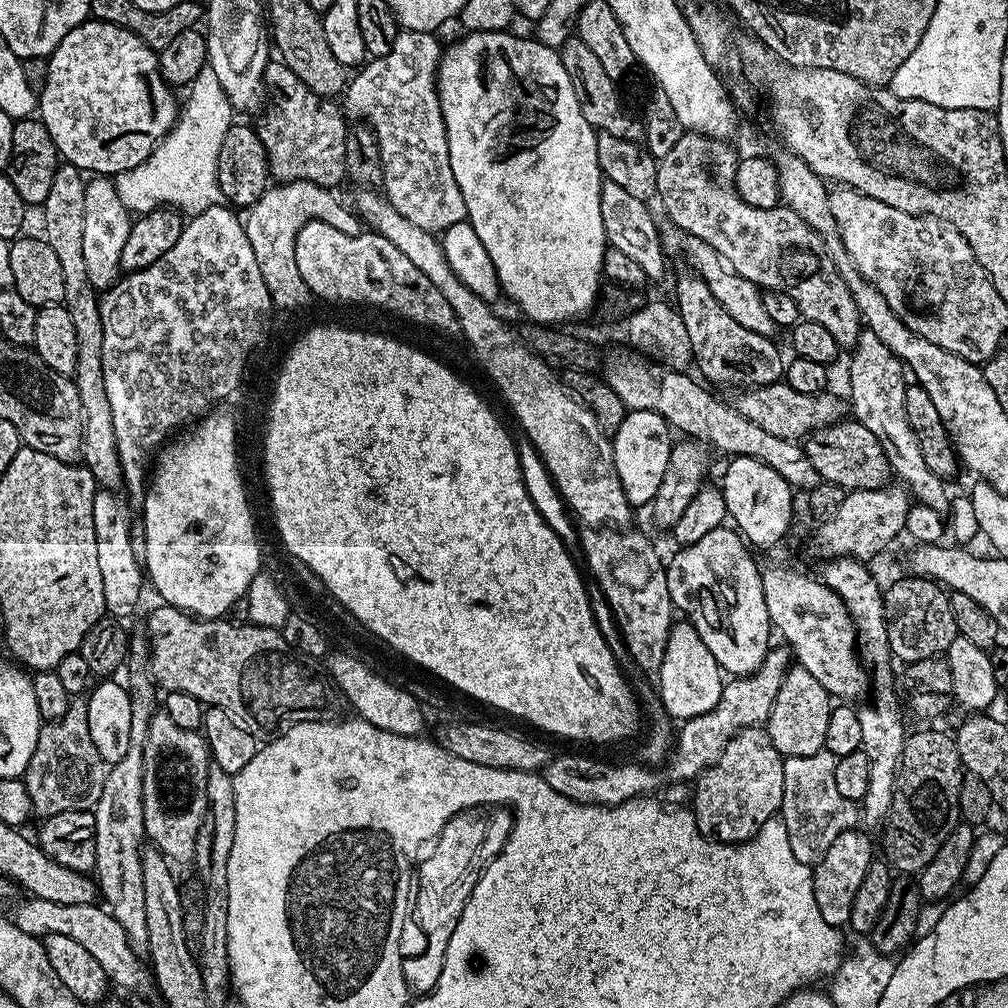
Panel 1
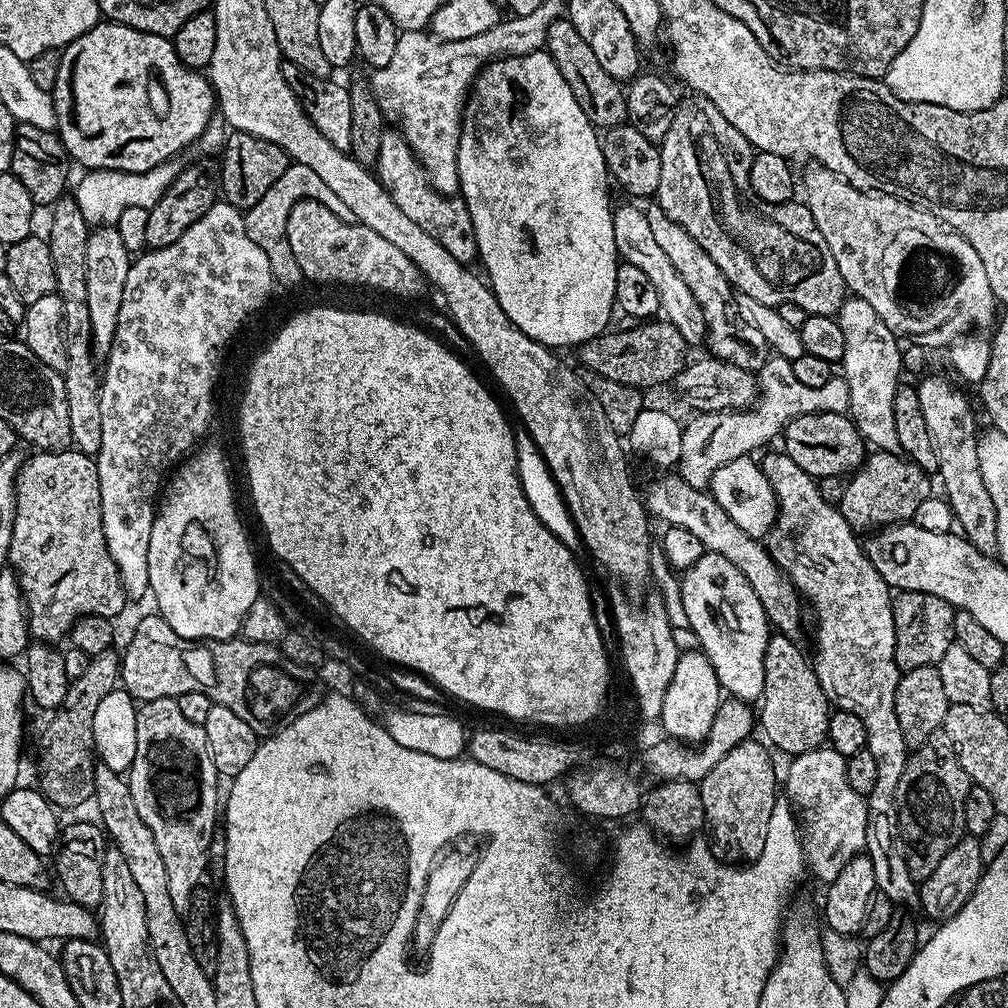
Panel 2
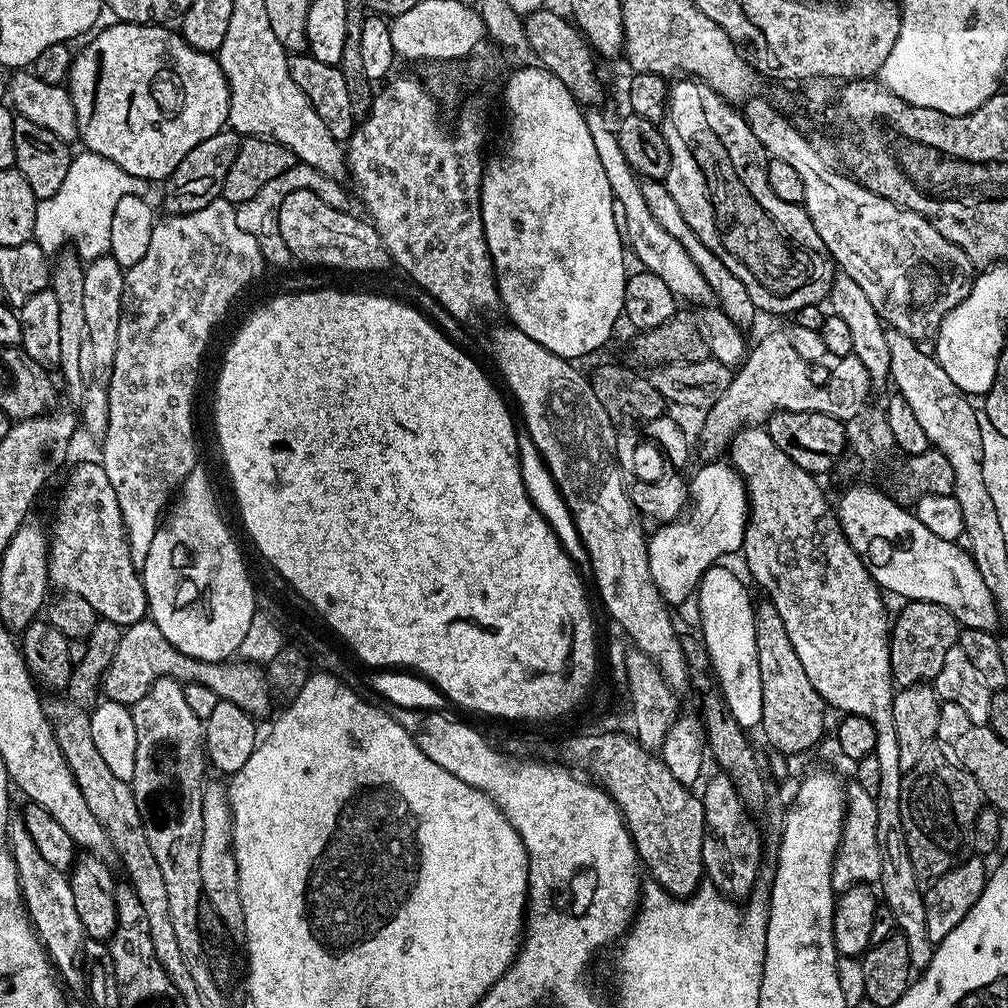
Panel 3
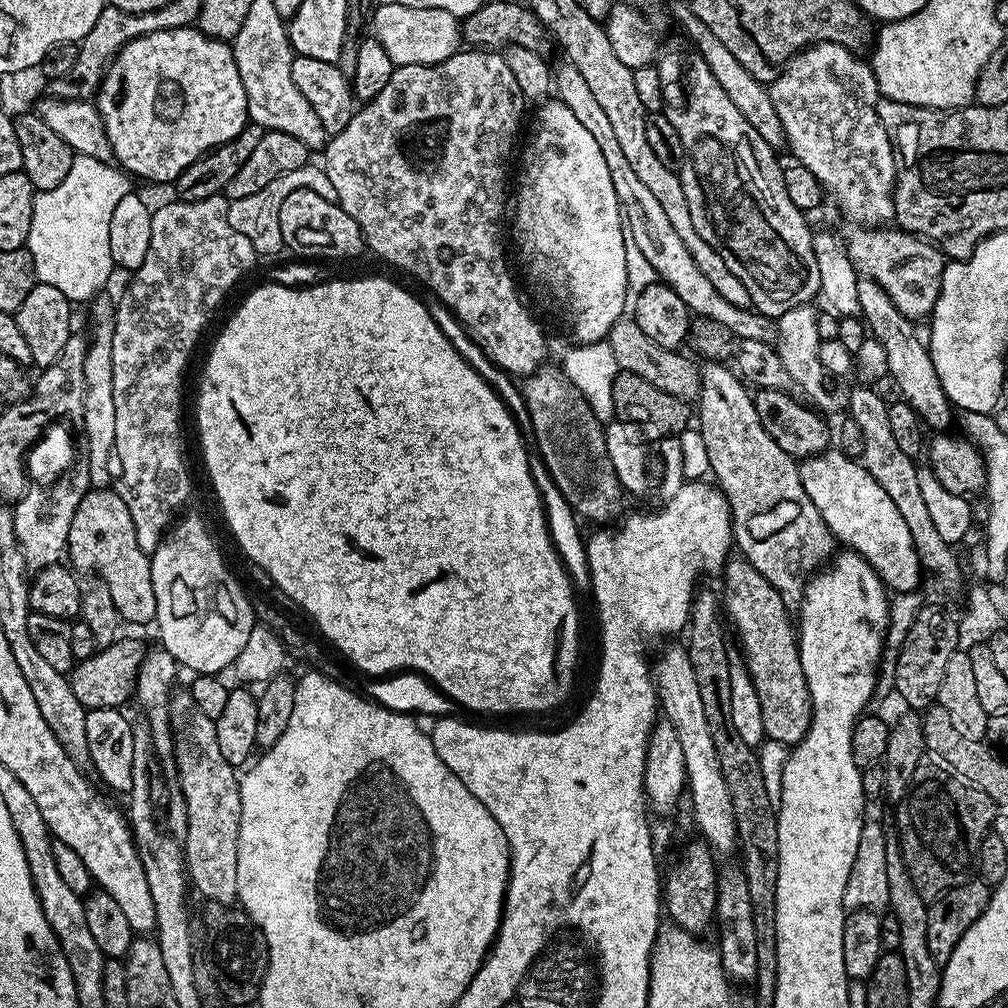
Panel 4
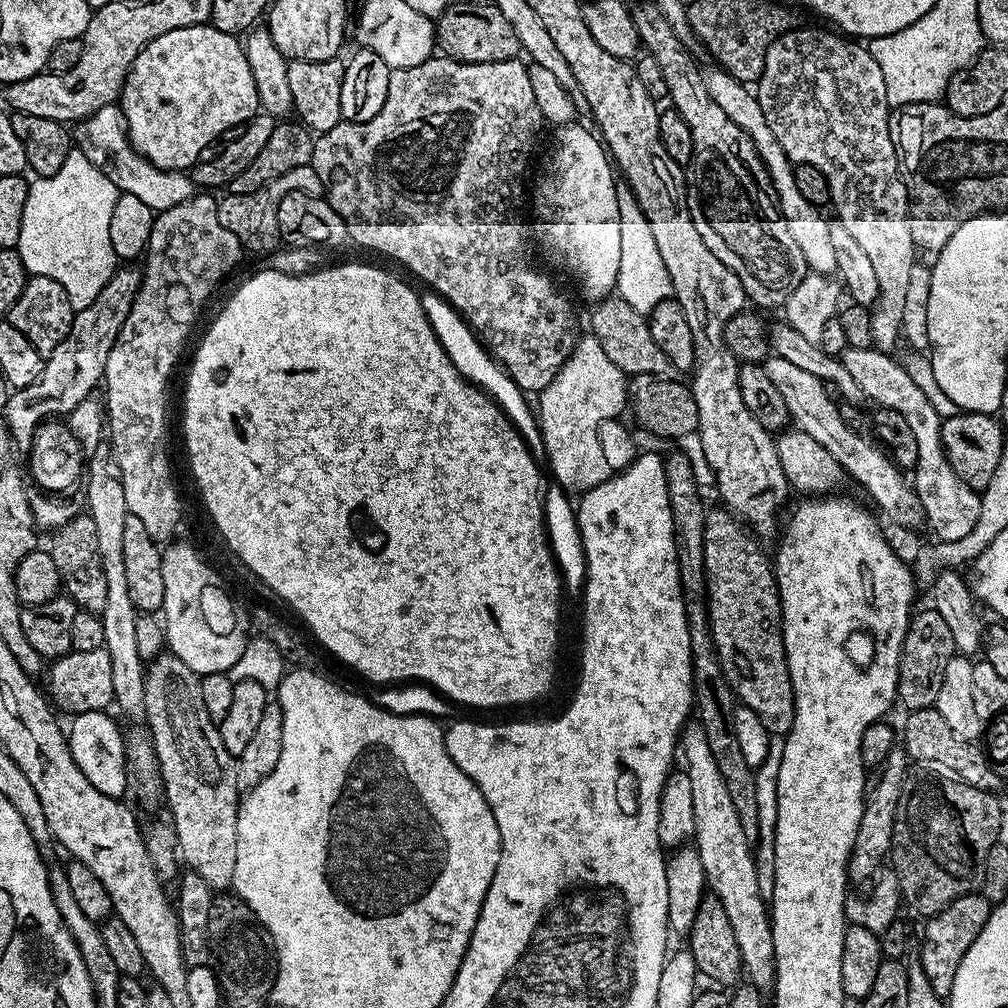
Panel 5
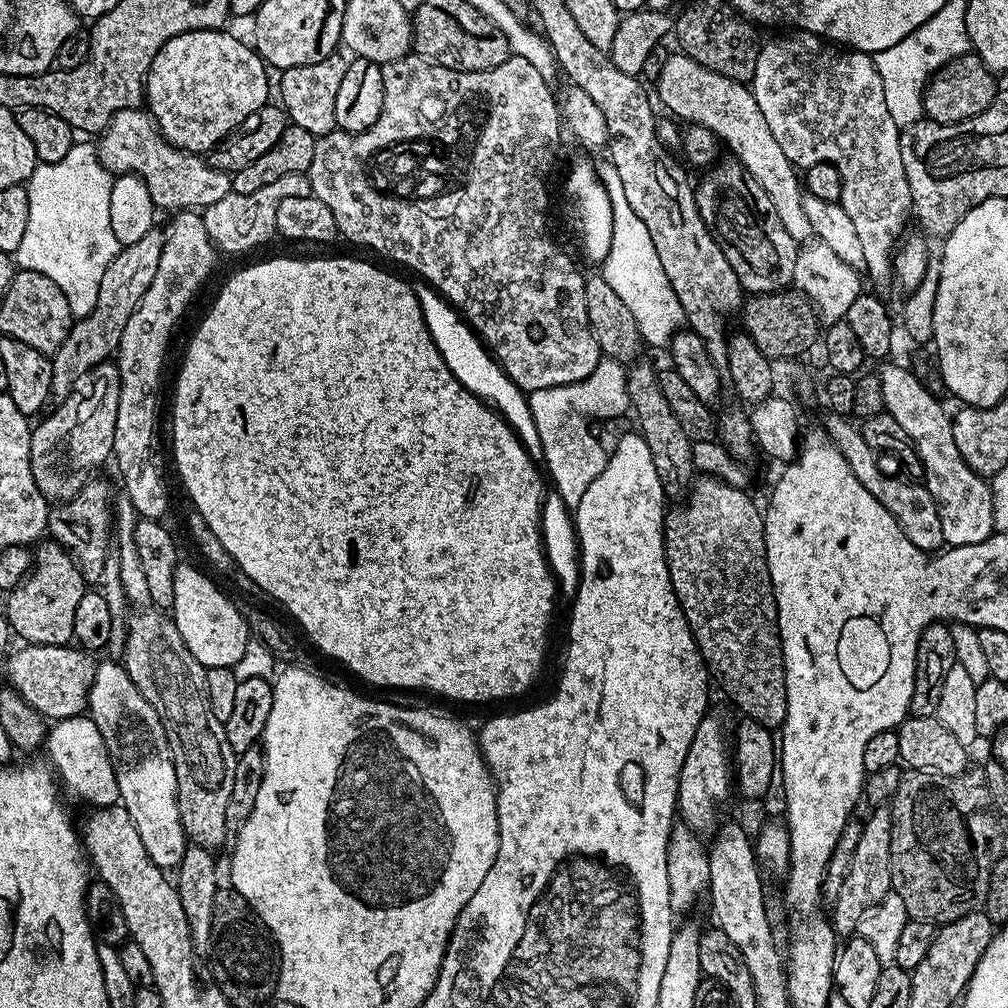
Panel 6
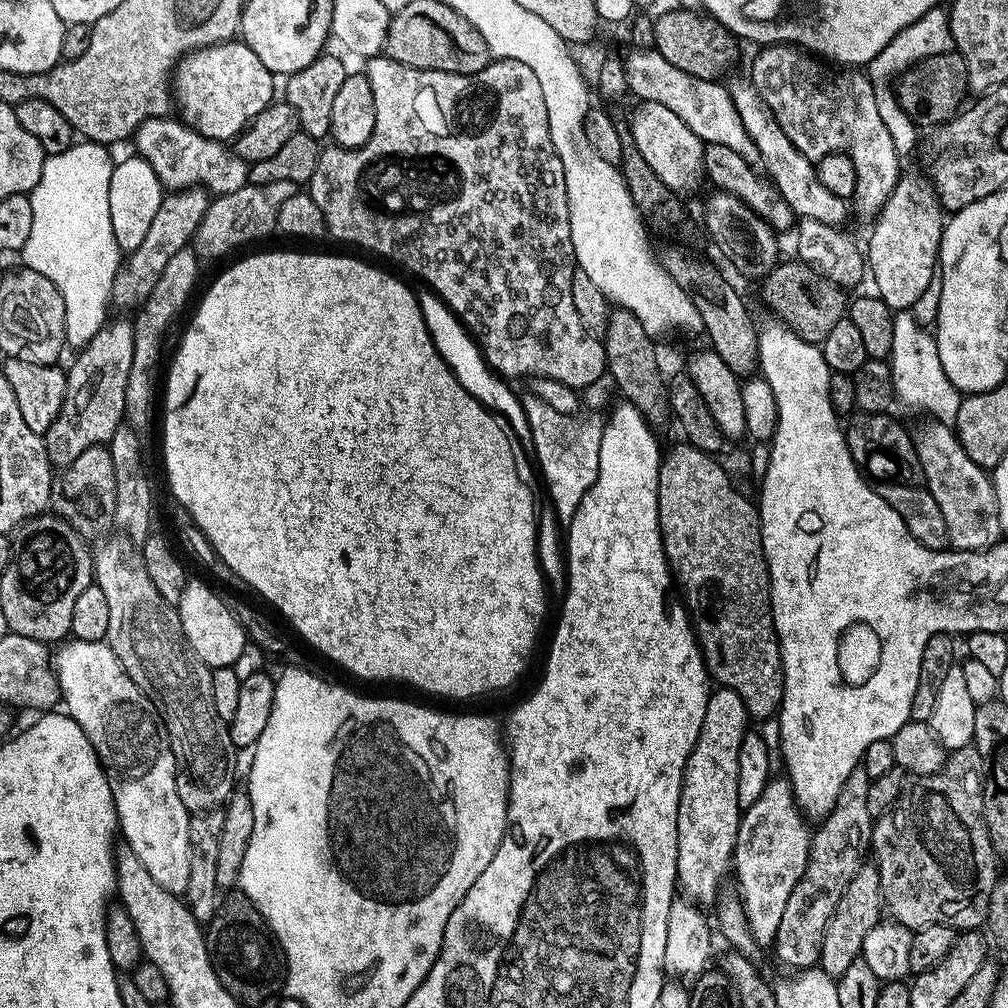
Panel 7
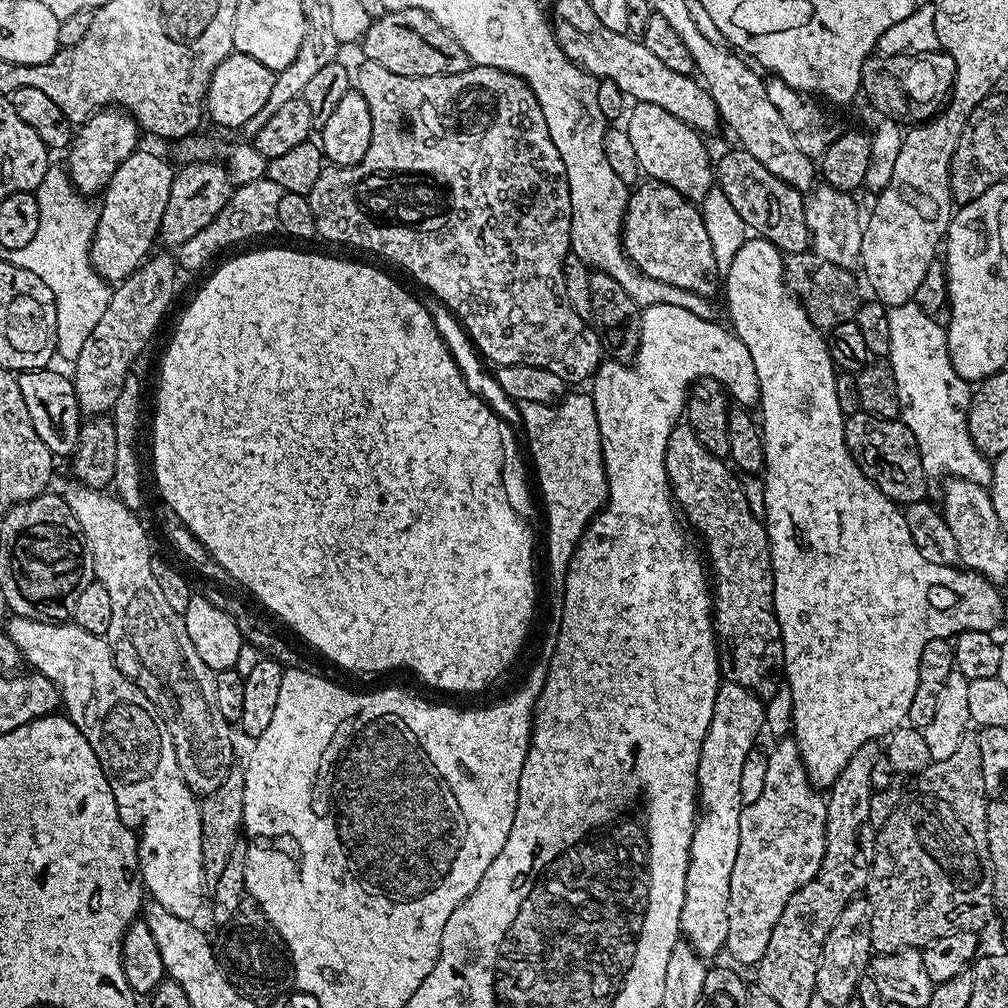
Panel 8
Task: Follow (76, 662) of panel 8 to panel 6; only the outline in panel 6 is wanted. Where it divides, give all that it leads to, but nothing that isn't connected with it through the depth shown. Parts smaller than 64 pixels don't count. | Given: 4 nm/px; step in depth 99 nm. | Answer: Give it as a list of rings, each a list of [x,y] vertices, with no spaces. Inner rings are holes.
[[[105,659],[97,663],[94,682],[88,691],[87,715],[98,726],[98,734],[106,742],[106,750],[114,766],[114,778],[118,778],[119,803],[130,814],[146,854],[165,870],[180,867],[184,851],[190,845],[184,835],[182,818],[178,814],[176,797],[176,767],[166,738],[166,730],[158,718],[158,710],[142,698],[138,686],[124,669],[123,663]]]

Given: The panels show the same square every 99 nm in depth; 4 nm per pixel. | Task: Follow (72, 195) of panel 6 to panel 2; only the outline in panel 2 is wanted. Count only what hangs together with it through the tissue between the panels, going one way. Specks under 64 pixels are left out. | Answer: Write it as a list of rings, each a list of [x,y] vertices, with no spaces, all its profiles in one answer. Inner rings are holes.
[[[176,162],[159,164],[148,172],[106,172],[103,170],[88,170],[83,173],[80,185],[74,191],[74,198],[78,202],[78,210],[87,218],[92,226],[115,225],[118,214],[126,210],[126,206],[142,206],[153,208],[166,194],[170,182],[179,174],[181,165]]]

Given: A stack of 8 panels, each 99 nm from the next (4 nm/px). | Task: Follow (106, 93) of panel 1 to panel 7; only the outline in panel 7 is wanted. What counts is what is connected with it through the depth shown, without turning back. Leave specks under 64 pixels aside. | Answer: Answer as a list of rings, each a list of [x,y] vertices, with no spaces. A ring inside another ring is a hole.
[[[239,39],[209,48],[195,48],[183,56],[172,73],[170,91],[179,119],[211,140],[231,141],[262,110],[273,103],[274,74],[262,66],[258,54]]]

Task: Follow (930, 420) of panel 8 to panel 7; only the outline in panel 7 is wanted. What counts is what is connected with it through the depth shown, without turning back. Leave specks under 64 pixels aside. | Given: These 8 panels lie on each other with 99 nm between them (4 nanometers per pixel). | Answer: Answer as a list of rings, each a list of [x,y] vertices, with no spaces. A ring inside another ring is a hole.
[[[900,310],[893,315],[894,346],[890,363],[896,399],[902,405],[913,408],[916,412],[925,412],[925,417],[933,421],[951,425],[958,414],[958,406],[962,394],[946,378],[946,370],[942,370],[942,358],[938,358],[938,346],[935,335],[927,327],[915,320],[911,311]]]

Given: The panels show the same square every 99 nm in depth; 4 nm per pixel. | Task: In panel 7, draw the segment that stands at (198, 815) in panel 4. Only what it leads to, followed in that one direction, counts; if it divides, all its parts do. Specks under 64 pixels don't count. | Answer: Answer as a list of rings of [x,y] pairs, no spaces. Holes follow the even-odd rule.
[[[112,534],[100,542],[94,548],[94,583],[100,587],[102,594],[106,594],[106,603],[110,606],[110,630],[106,642],[142,694],[156,703],[156,711],[164,721],[172,743],[172,753],[176,756],[178,798],[182,798],[189,810],[219,809],[234,791],[232,783],[236,780],[236,764],[232,761],[234,749],[228,725],[225,720],[218,718],[218,710],[214,710],[214,693],[210,683],[212,669],[202,662],[202,658],[198,658],[198,654],[194,654],[182,630],[177,605],[166,602],[166,598],[158,594],[154,582],[150,582],[144,557],[130,538],[123,534]]]

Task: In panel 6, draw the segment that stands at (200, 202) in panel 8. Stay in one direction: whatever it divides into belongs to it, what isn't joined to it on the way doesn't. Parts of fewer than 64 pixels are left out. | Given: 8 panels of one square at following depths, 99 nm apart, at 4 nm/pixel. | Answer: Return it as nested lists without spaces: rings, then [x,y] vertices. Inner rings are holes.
[[[153,226],[149,232],[142,234],[142,238],[138,238],[138,242],[123,245],[114,262],[106,266],[106,274],[102,274],[102,282],[98,286],[98,302],[94,302],[94,310],[73,323],[62,346],[58,346],[51,357],[52,396],[57,401],[68,397],[74,382],[78,382],[78,378],[82,378],[86,370],[105,363],[119,349],[122,330],[126,330],[130,314],[134,314],[138,302],[142,302],[142,294],[146,294],[146,290],[150,290],[150,282],[154,282],[158,260],[162,258],[164,233],[163,227]]]

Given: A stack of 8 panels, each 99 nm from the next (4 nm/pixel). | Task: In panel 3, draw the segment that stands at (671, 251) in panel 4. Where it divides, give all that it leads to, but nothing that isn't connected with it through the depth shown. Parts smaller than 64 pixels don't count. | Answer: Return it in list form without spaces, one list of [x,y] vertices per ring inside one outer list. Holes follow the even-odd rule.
[[[600,110],[585,111],[586,126],[590,126],[590,138],[594,138],[594,150],[602,162],[602,170],[606,170],[606,179],[610,182],[612,199],[622,209],[622,232],[626,237],[627,247],[641,260],[643,267],[649,272],[658,274],[666,286],[681,301],[693,300],[696,304],[713,303],[712,287],[702,274],[699,266],[686,254],[686,246],[678,238],[666,234],[654,218],[650,206],[646,206],[646,198],[642,198],[642,180],[632,171],[631,166],[626,162],[626,156],[622,154],[622,148],[618,146],[613,125],[608,125],[608,120]]]

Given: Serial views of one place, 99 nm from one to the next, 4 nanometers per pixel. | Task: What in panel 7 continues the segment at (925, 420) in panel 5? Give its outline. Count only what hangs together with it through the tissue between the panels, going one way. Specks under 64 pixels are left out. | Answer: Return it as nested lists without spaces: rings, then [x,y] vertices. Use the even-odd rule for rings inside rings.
[[[924,423],[928,424],[914,432],[916,453],[924,471],[923,483],[928,492],[934,494],[934,502],[938,502],[942,510],[949,545],[961,552],[981,552],[984,548],[993,548],[1000,543],[1002,533],[998,522],[998,498],[991,475],[979,468],[966,450],[962,450],[960,439],[949,425]]]

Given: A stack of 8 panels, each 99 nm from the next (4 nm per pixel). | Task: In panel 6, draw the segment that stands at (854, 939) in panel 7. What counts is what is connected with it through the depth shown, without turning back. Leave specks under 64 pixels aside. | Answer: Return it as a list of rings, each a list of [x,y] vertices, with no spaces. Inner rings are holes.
[[[876,806],[868,817],[863,817],[858,834],[858,846],[850,858],[846,878],[842,878],[842,890],[834,898],[836,909],[830,912],[830,923],[836,930],[837,937],[847,938],[856,932],[858,922],[878,902],[887,898],[892,891],[890,874],[890,834],[892,833],[892,809],[888,806]]]

